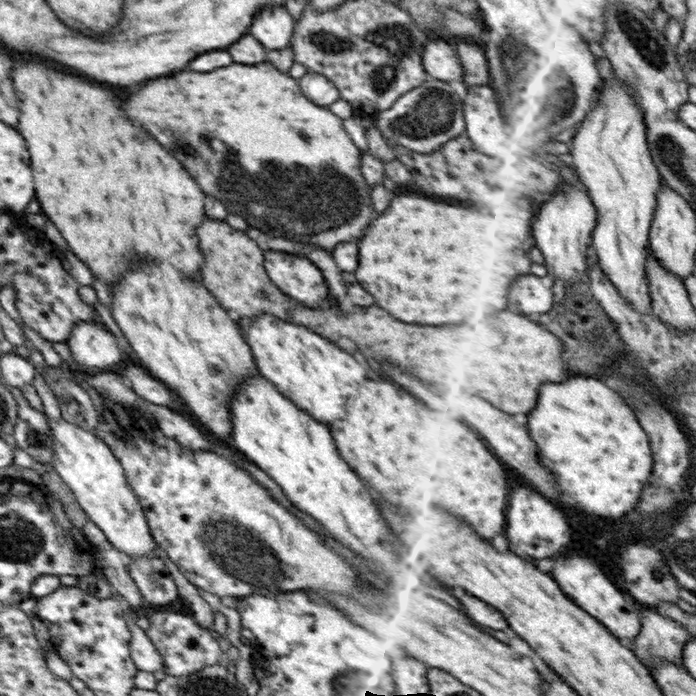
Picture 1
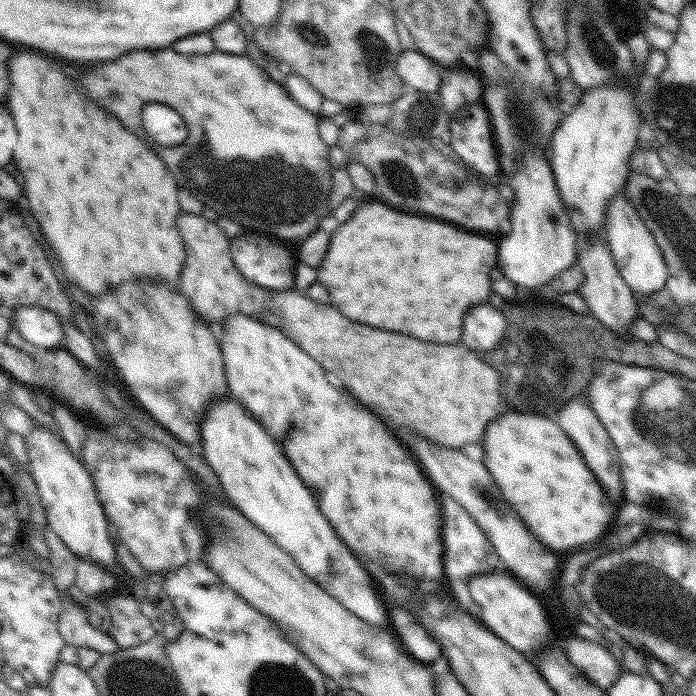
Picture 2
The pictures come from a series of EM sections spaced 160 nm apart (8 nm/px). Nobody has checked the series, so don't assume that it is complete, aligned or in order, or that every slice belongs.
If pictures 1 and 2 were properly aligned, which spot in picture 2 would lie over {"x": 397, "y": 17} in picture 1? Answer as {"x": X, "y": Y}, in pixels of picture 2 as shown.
{"x": 389, "y": 21}

